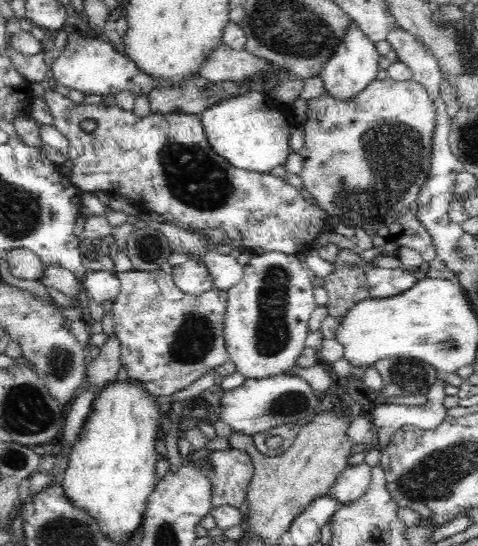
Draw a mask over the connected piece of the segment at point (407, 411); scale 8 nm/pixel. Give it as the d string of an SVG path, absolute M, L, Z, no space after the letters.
M437 381L428 394L428 402L424 406L397 406L376 404L370 414L375 428L376 441L374 445L380 451L384 450L390 438L402 425L416 425L422 430L432 430L443 420L446 414L444 406L445 382Z

